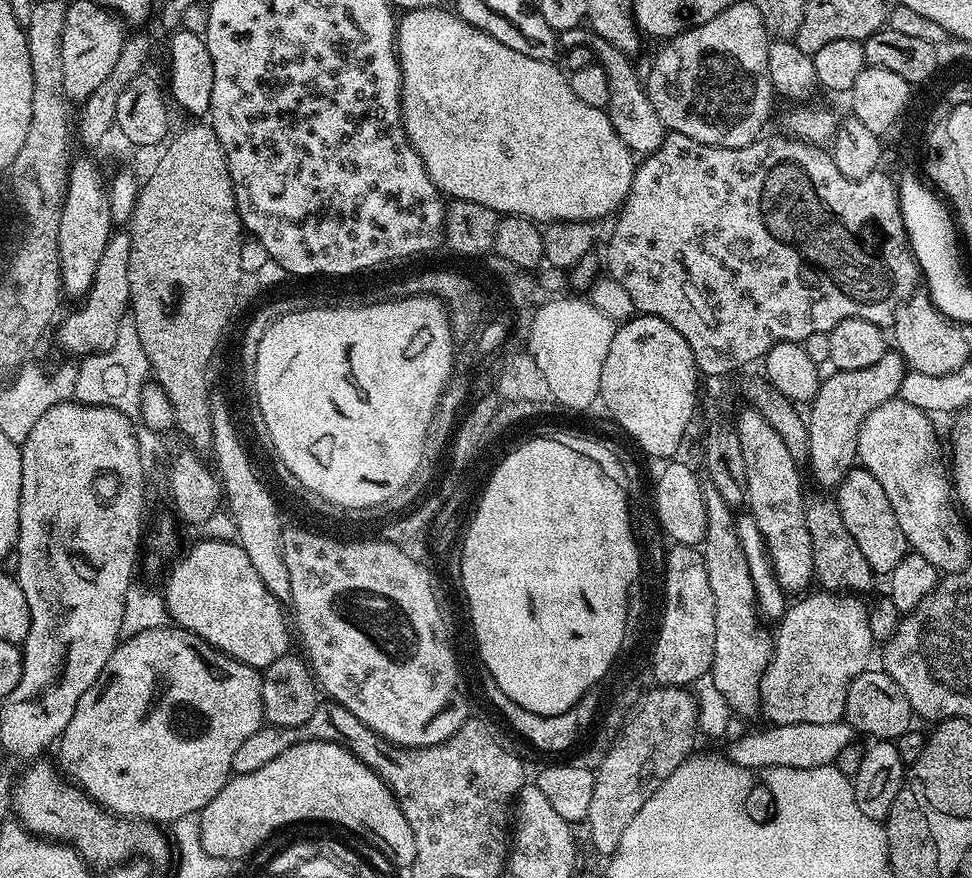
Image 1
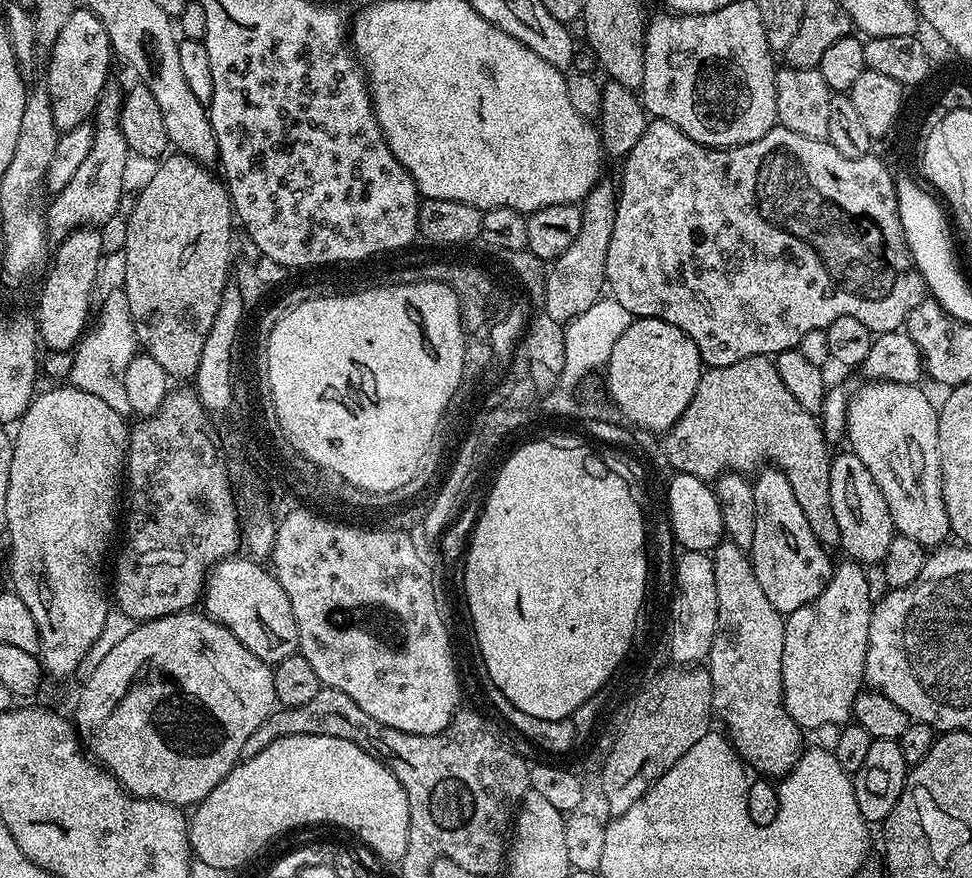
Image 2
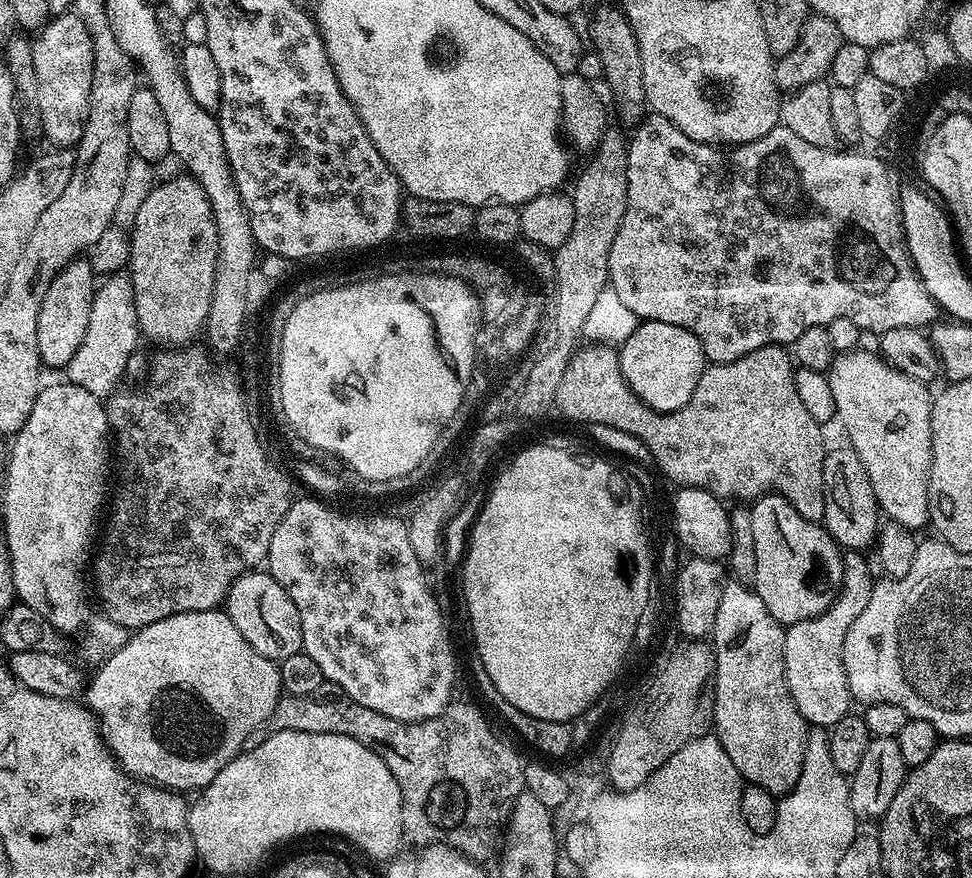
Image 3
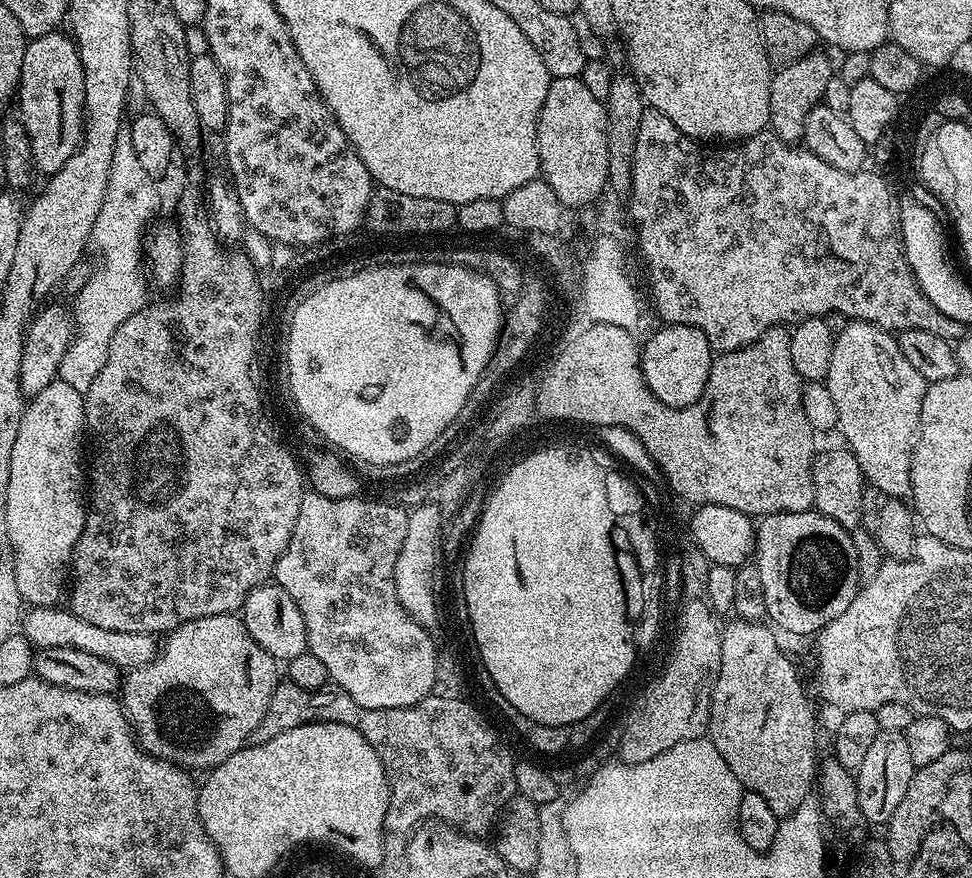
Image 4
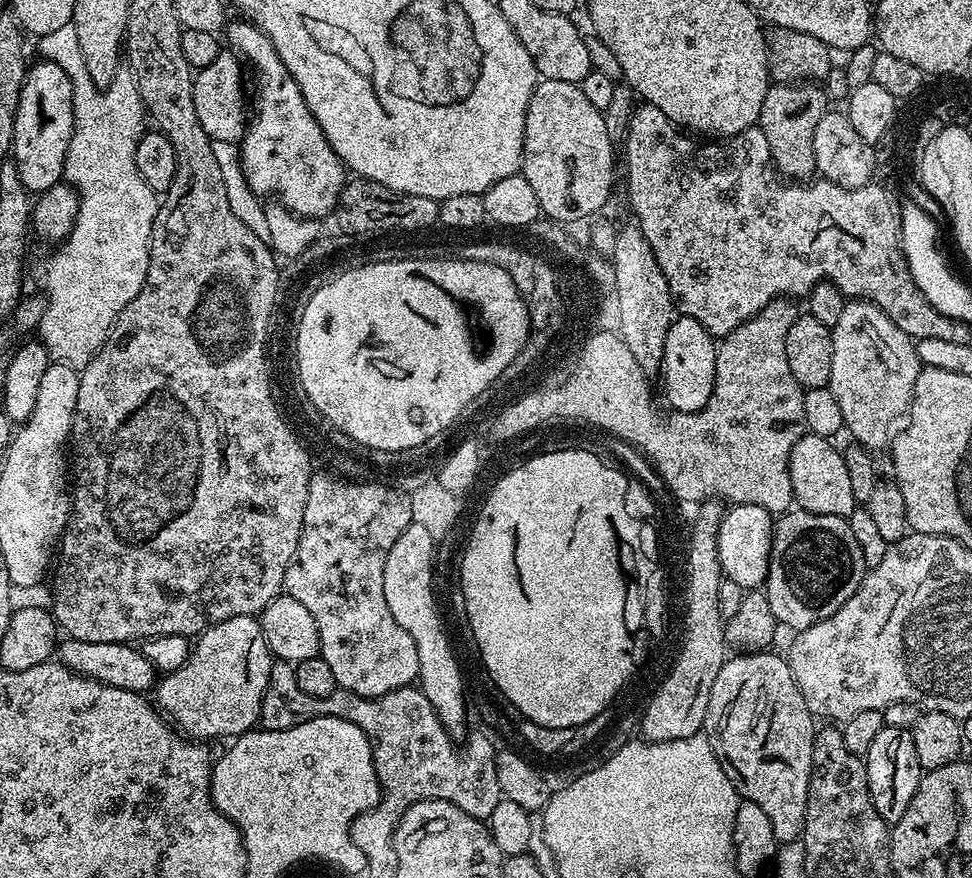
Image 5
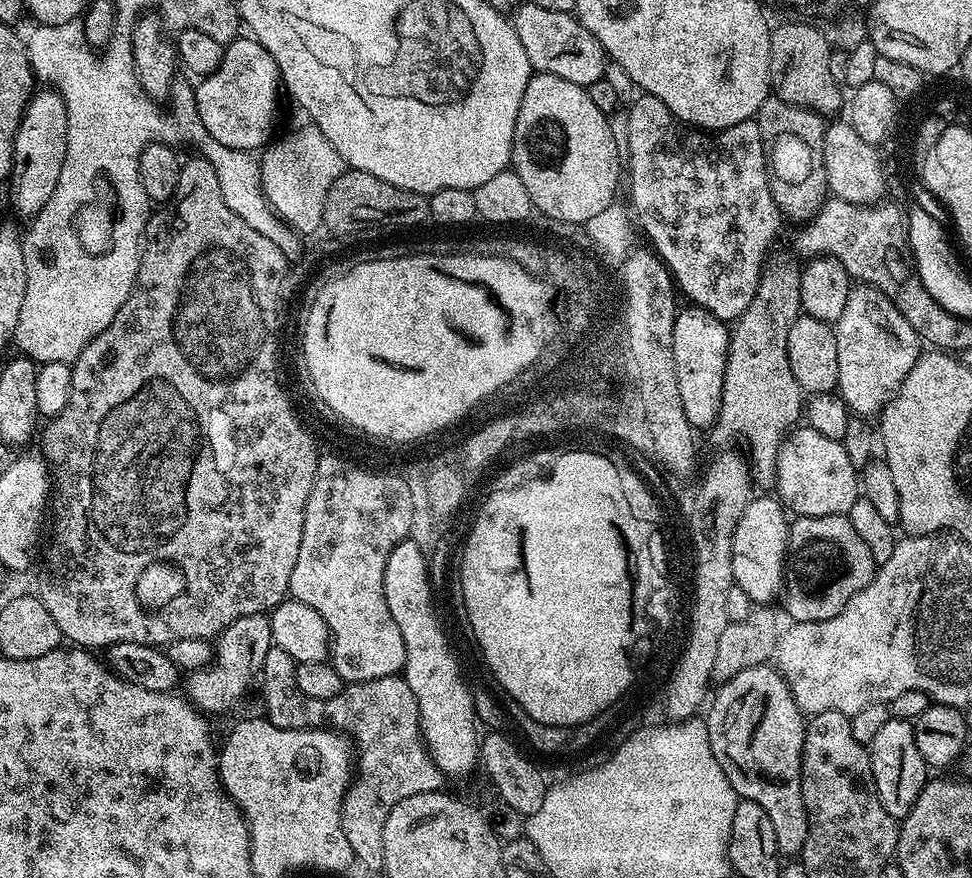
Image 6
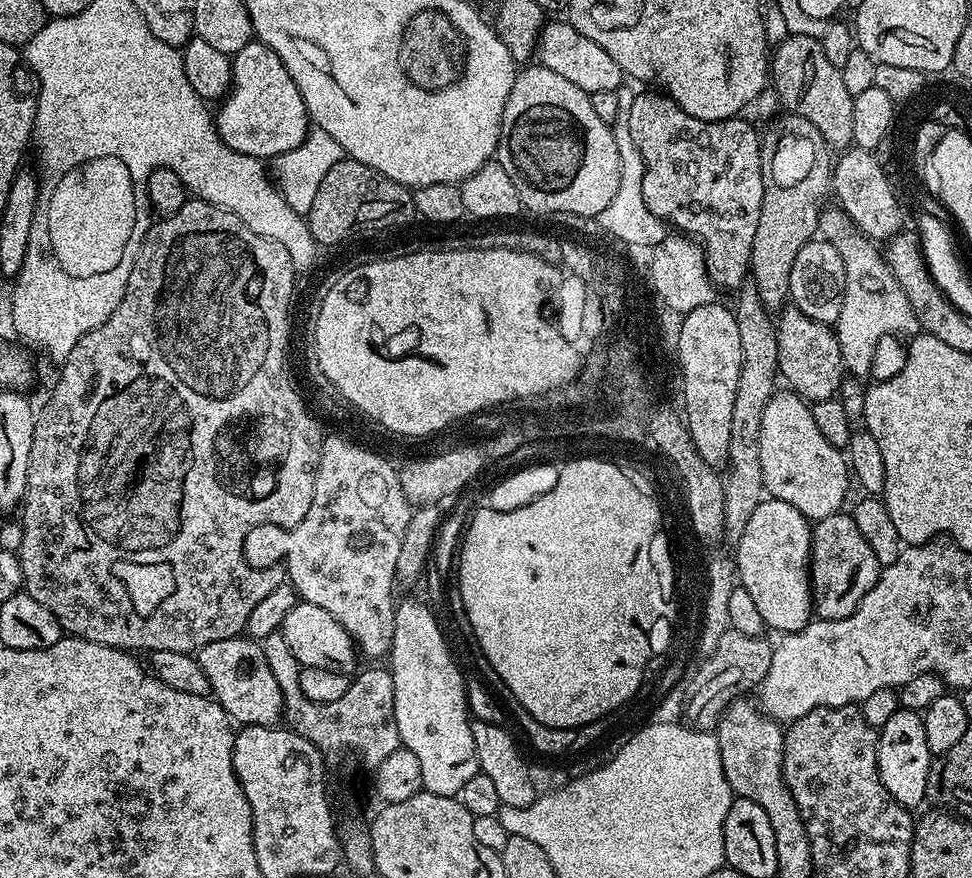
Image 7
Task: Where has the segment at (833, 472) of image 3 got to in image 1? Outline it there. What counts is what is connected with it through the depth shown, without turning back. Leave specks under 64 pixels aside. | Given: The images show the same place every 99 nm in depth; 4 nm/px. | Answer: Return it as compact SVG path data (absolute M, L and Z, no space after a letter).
M854 466L842 478L840 487L835 489L834 499L840 508L842 522L846 522L846 530L850 530L854 542L858 542L858 550L870 562L873 573L890 574L898 562L908 555L910 549L902 534L902 526L898 526L898 518L894 518L894 509L890 507L890 498L886 498L886 490L882 490L878 478L870 474L862 466Z

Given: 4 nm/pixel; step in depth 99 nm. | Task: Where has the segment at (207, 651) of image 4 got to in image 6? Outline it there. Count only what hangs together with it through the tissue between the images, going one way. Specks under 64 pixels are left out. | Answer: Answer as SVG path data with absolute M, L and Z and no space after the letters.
M259 612L238 618L238 622L234 622L225 632L220 633L215 641L214 663L187 677L187 699L205 714L226 711L243 694L251 678L253 681L259 673L262 658L266 658L266 650L273 646L271 615Z

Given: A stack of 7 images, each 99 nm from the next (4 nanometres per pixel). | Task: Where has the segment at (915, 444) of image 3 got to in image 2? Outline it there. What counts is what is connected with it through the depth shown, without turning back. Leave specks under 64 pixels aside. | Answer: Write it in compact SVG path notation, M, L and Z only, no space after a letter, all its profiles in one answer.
M892 380L864 382L856 393L851 393L848 402L848 426L846 440L850 450L862 458L862 466L874 474L886 506L890 506L890 518L897 533L906 538L914 538L926 550L935 549L949 539L948 515L942 498L942 470L938 450L938 408L923 392L923 387L915 384L896 384Z

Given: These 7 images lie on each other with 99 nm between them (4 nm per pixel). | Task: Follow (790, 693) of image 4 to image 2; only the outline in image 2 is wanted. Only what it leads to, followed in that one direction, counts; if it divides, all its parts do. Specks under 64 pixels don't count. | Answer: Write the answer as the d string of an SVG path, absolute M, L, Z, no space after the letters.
M725 538L711 553L711 557L714 582L718 586L718 626L706 661L707 672L712 679L712 707L719 723L721 720L725 724L726 735L745 765L761 777L783 778L800 761L802 751L802 729L784 708L782 646L785 617L774 610L766 594L762 594L762 586L758 586L758 578L754 578L751 555L745 549Z

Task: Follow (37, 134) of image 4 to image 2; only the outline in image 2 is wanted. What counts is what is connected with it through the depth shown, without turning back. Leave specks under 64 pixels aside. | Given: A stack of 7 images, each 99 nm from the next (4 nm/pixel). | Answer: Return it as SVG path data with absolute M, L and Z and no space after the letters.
M77 6L70 14L66 26L62 26L54 46L47 53L48 81L46 87L54 110L54 122L61 133L66 133L79 124L89 123L96 111L96 103L106 91L104 82L108 67L114 61L112 43L106 34L106 26L89 8Z

